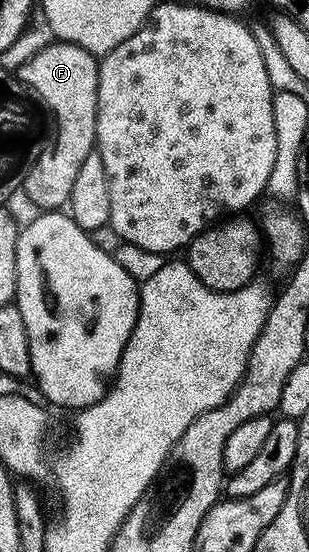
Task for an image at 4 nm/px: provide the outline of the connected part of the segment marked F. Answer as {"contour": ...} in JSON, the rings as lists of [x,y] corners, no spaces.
{"contour":[[[55,40],[32,59],[28,59],[19,67],[16,76],[23,85],[26,85],[37,96],[39,102],[47,110],[54,112],[58,120],[58,138],[54,141],[54,149],[43,148],[34,160],[34,166],[26,172],[24,194],[37,208],[42,211],[58,211],[69,202],[72,195],[72,183],[76,180],[84,159],[96,149],[96,115],[98,114],[98,67],[100,61],[93,53],[84,51],[84,47],[76,47],[67,41]]]}

